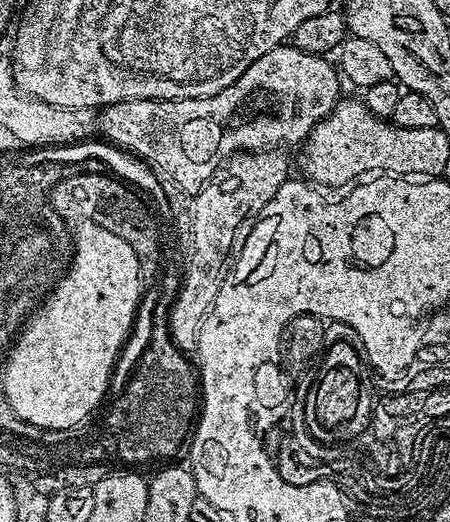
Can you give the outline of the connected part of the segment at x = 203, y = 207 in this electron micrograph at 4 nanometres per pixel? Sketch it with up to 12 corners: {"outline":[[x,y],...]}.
{"outline":[[235,151],[194,194],[171,337],[198,346],[253,222],[288,177]]}

